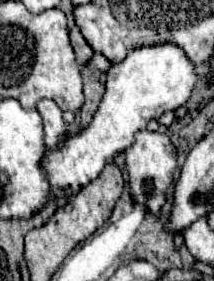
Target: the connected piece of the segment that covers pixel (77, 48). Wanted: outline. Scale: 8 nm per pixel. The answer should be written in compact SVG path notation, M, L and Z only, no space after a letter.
M74 23L72 29L70 29L70 41L72 41L72 47L74 47L74 53L76 53L78 63L86 65L86 63L92 59L94 51L92 51L92 47L86 43L86 39L82 37L82 33L80 33L80 29L78 29L76 23Z

